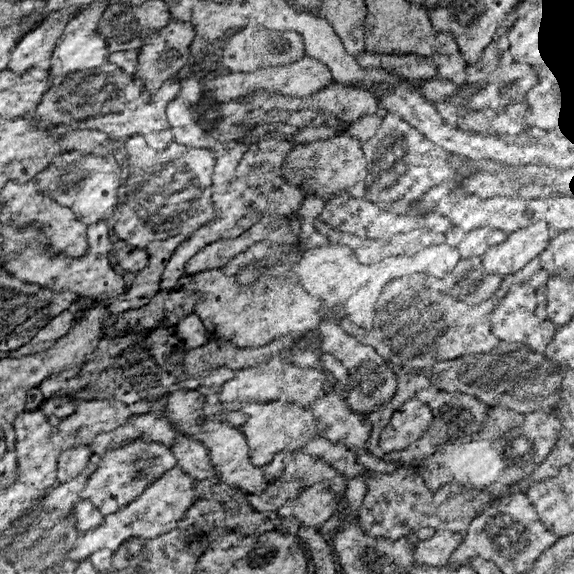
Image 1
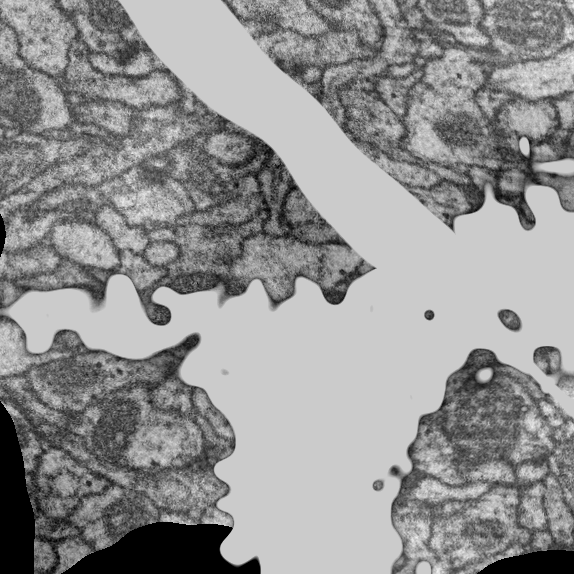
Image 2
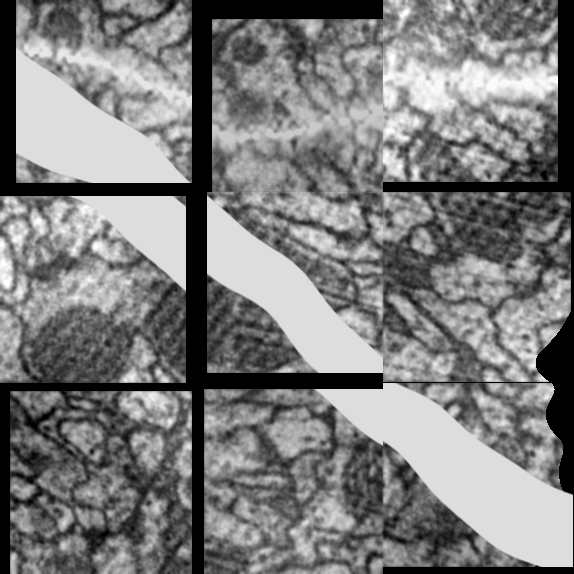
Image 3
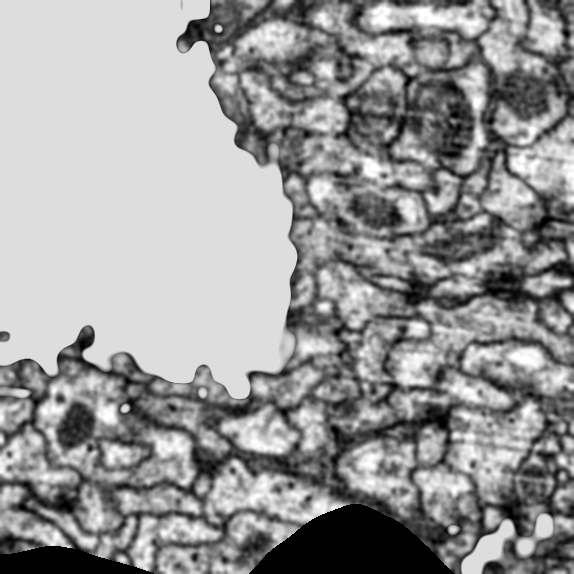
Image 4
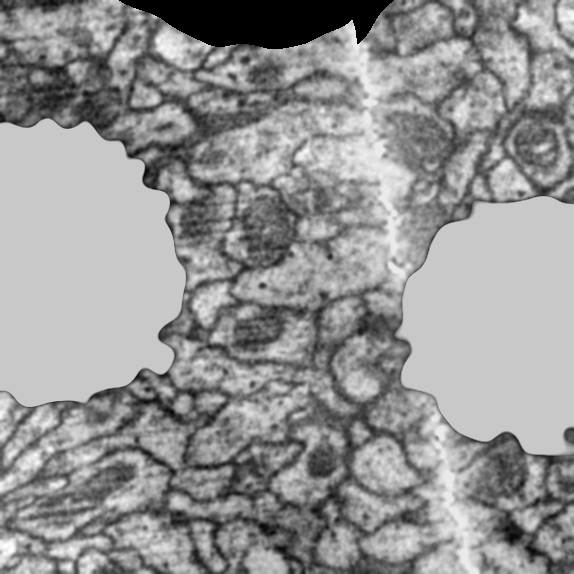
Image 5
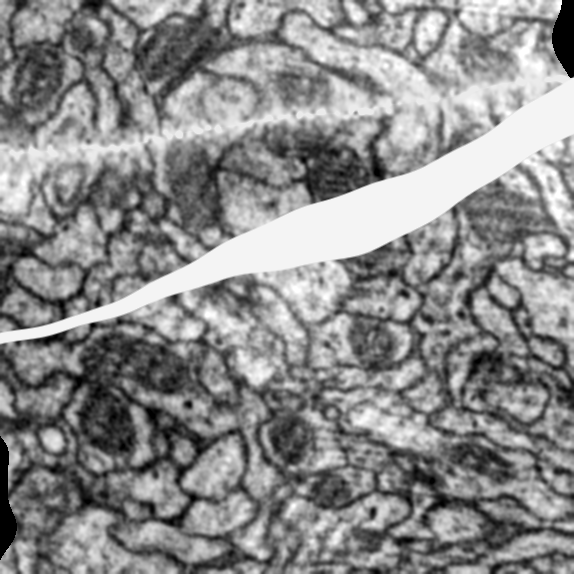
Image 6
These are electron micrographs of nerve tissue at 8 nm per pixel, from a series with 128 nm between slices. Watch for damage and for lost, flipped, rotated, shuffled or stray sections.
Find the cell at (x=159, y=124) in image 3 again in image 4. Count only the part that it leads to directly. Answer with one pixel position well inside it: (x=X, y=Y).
(x=270, y=112)

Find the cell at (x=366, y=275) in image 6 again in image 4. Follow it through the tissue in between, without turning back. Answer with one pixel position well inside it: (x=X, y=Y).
(x=377, y=109)

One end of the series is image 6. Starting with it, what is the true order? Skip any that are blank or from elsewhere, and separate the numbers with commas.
6, 5, 4, 1, 2, 3

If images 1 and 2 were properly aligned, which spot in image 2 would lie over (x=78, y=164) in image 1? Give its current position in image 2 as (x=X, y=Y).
(x=541, y=92)

